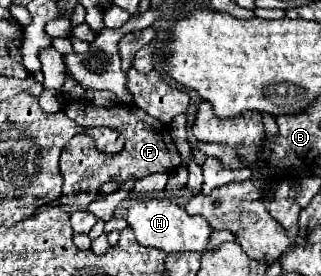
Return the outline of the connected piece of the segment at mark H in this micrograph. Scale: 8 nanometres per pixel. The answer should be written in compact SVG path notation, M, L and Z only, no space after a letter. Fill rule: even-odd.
M150 199L150 201L140 201L136 205L132 205L128 209L128 225L132 227L132 231L136 233L138 243L146 245L146 247L156 247L162 249L166 253L184 253L184 251L196 251L202 253L208 247L208 239L210 239L210 225L206 223L206 219L202 219L200 215L190 217L182 207L170 203L168 199Z

